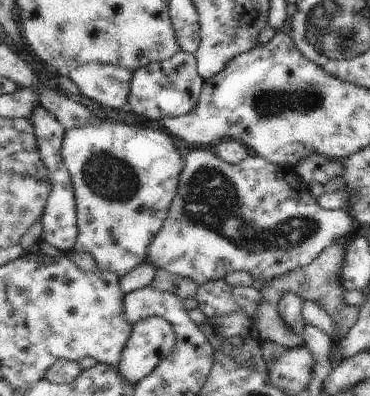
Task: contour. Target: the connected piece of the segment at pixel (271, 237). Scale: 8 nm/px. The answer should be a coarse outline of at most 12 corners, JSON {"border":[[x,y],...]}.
{"border":[[185,155],[148,261],[262,289],[353,227],[263,156]]}

